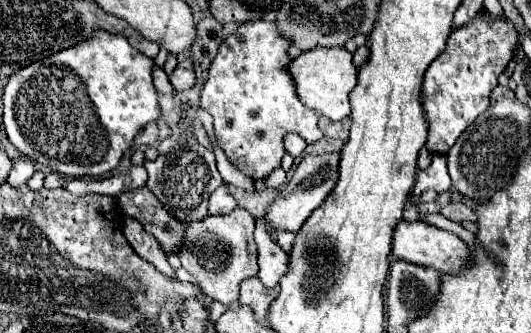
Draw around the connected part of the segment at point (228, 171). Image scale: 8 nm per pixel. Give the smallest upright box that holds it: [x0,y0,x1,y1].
[213,146,254,191]

